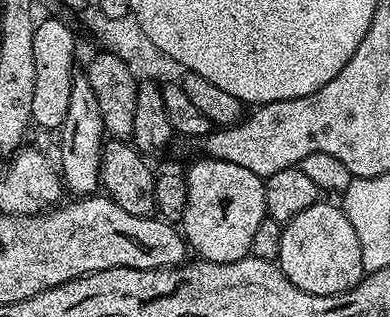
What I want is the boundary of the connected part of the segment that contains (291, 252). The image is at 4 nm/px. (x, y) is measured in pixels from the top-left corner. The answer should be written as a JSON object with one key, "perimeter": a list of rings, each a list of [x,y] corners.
{"perimeter":[[[321,199],[306,207],[294,219],[283,222],[280,270],[298,287],[314,295],[345,293],[365,277],[362,267],[362,247],[358,247],[358,234],[350,227],[343,208],[339,204],[327,205]]]}

